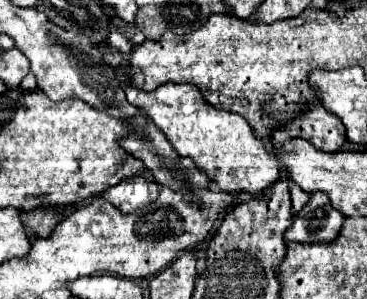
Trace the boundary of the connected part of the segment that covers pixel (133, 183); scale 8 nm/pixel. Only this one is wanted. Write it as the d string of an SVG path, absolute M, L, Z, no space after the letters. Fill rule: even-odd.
M133 176L133 178L125 178L115 186L109 186L101 196L103 200L117 206L117 210L121 210L123 214L131 214L157 200L159 184L153 182L151 178Z

